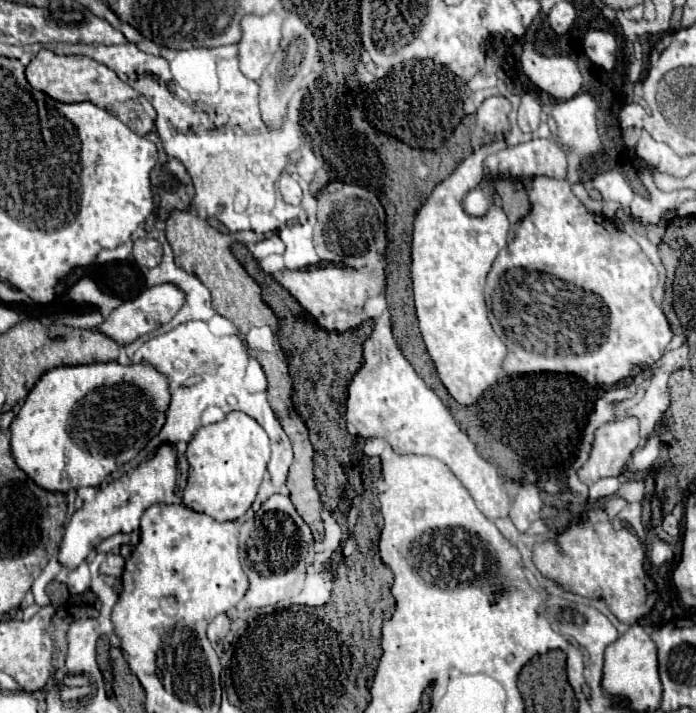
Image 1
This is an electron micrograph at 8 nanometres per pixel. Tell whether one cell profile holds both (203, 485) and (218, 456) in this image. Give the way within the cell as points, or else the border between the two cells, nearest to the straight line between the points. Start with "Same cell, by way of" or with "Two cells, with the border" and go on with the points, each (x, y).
Same cell, by way of (213, 472)

